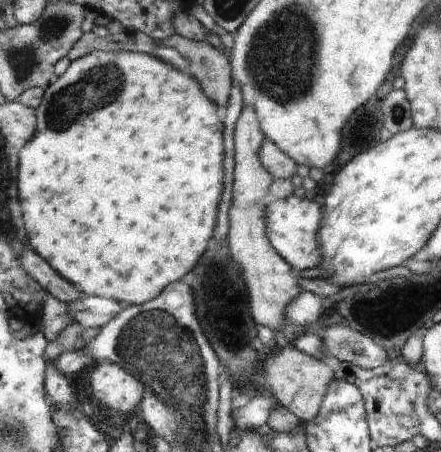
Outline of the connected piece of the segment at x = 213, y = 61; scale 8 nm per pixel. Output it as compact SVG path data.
M178 33L163 44L166 47L176 47L188 57L192 75L203 84L208 96L224 110L232 85L231 66L225 52L208 40L188 39Z

